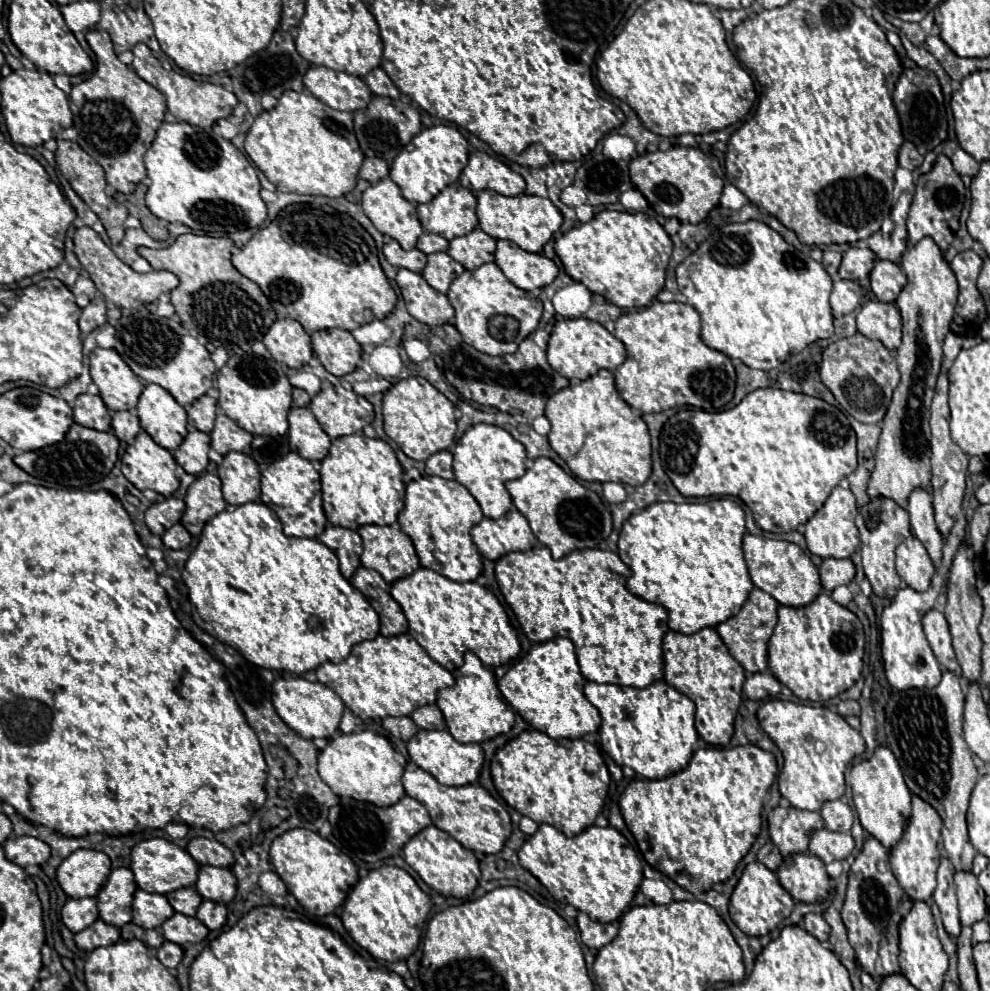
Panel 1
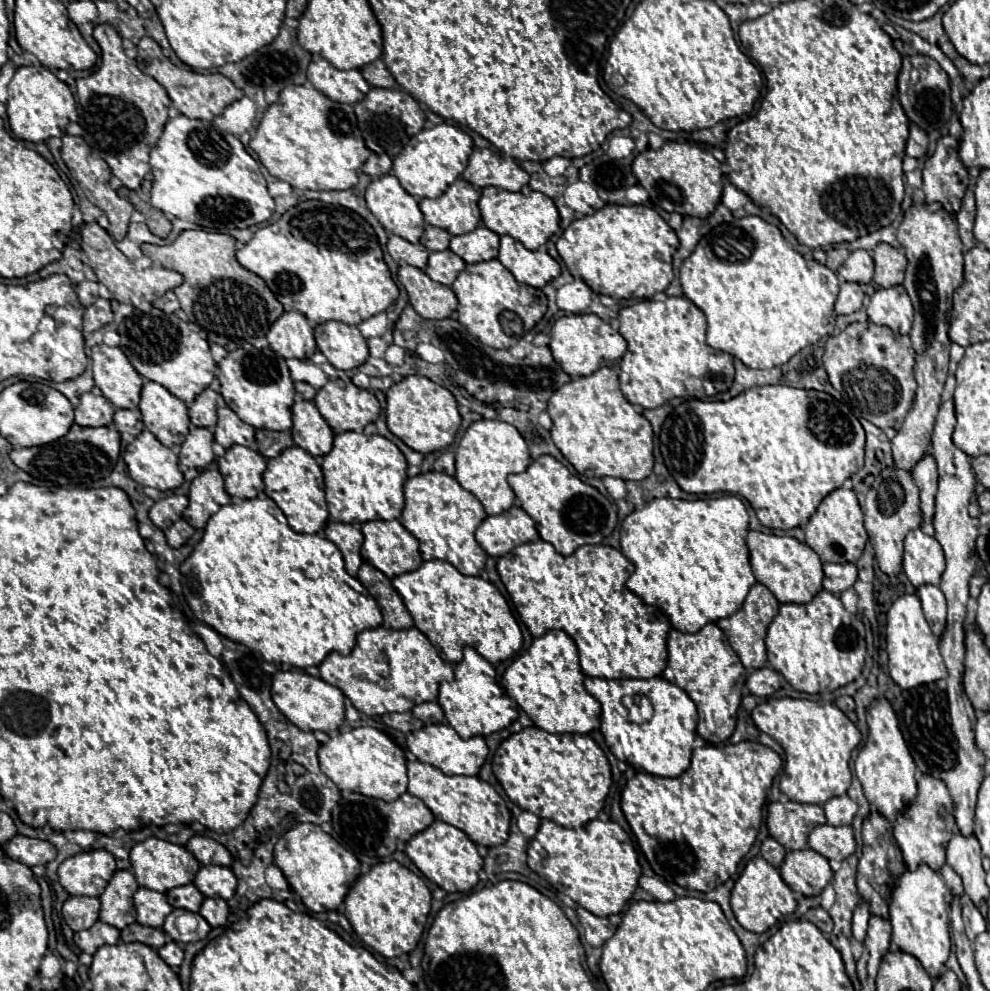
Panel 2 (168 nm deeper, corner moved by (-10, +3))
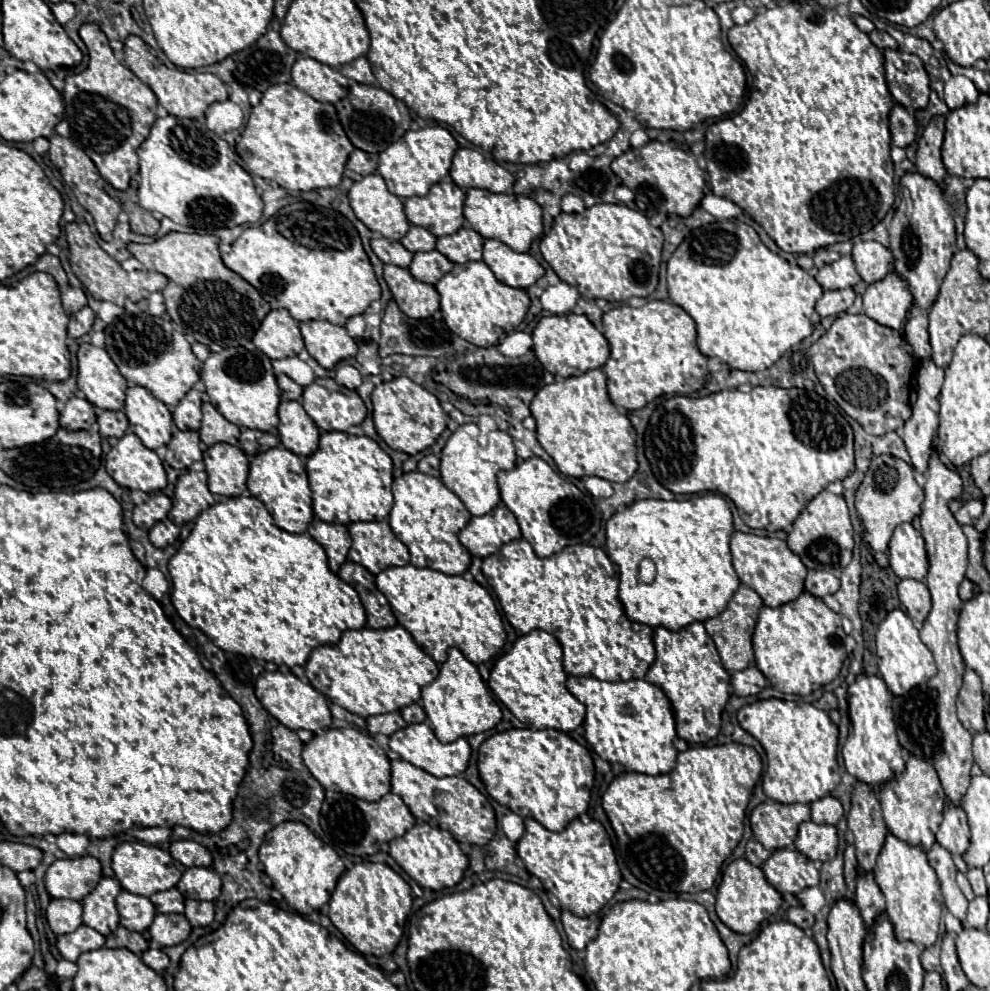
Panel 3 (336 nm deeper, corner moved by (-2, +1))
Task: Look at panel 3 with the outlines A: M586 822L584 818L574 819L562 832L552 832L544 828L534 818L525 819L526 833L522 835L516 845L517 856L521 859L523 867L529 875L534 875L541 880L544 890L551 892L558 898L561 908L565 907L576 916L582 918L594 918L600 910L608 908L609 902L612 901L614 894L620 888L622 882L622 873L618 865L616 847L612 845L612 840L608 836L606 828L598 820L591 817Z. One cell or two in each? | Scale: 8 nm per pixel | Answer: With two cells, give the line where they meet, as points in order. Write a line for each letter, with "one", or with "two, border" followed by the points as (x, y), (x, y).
A: one

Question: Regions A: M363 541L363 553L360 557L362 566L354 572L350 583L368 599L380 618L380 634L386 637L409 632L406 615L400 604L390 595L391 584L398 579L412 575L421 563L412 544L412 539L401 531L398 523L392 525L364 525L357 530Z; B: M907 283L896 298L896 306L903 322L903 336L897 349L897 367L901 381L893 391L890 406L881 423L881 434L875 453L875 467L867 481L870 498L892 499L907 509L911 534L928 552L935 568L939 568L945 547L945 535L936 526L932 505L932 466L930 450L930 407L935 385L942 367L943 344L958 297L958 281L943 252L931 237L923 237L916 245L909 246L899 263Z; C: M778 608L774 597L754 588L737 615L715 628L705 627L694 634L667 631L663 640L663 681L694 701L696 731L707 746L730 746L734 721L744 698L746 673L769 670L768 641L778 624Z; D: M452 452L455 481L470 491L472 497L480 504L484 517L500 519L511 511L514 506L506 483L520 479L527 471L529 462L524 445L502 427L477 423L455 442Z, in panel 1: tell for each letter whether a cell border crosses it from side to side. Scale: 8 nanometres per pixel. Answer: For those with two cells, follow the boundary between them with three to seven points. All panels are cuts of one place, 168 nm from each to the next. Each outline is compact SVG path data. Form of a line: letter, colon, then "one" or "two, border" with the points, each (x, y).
A: two, border (362, 566), (372, 568), (390, 584)
B: two, border (930, 494), (921, 487), (917, 488), (908, 497), (907, 508)
C: two, border (715, 628), (731, 656), (746, 672)
D: one

